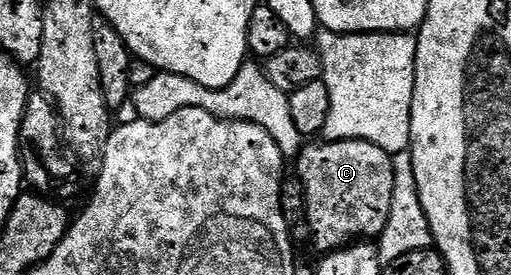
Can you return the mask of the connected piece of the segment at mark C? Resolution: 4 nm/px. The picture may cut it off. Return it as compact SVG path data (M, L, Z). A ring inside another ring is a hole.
M363 140L310 142L297 157L298 176L306 191L306 224L319 253L336 252L355 242L370 242L382 235L392 207L391 153Z

